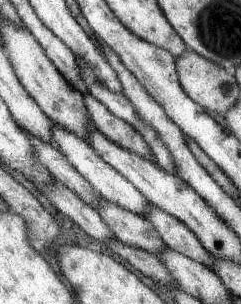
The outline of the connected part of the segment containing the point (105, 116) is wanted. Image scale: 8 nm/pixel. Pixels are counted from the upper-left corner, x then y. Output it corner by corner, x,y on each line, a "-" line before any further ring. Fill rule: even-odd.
89,93
83,94
83,96
85,96
86,108
90,111
90,119
101,133
122,148
127,148
155,163
153,151
147,145
140,131
137,131
135,127
125,120
119,119
119,117
109,111
106,105
97,101

